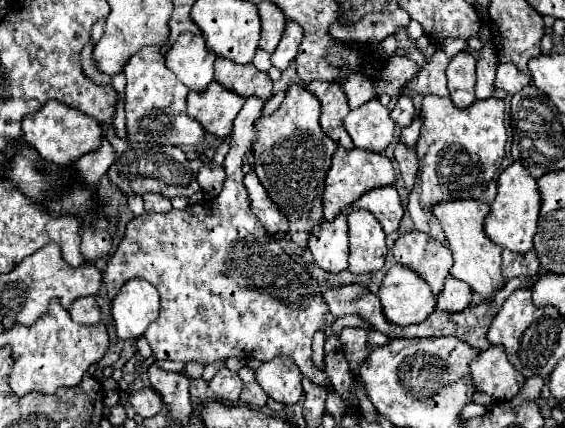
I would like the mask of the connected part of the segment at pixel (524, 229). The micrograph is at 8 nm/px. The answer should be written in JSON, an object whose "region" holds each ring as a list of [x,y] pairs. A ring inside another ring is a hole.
{"region":[[[509,165],[497,179],[497,197],[491,203],[491,211],[485,217],[483,229],[495,245],[509,249],[513,253],[527,253],[533,249],[533,235],[537,231],[541,195],[537,191],[537,181],[525,171],[523,165]]]}

